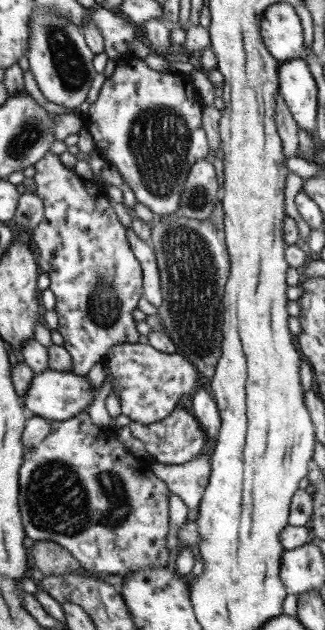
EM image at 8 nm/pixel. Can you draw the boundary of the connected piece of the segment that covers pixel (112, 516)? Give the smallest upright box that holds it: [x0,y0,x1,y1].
[19,413,173,577]

